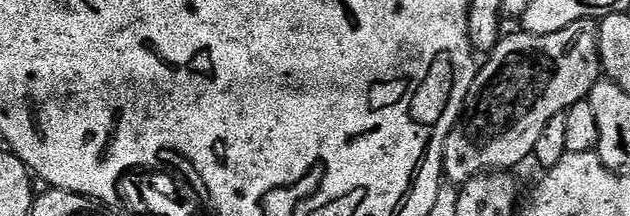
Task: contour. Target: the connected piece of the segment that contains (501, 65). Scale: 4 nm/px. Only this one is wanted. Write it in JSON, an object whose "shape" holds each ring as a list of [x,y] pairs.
{"shape":[[[586,17],[577,23],[569,23],[553,35],[533,35],[516,31],[500,36],[497,47],[478,66],[473,87],[469,91],[458,123],[451,128],[451,134],[443,145],[443,175],[450,184],[461,187],[469,179],[480,177],[492,171],[511,171],[514,165],[530,158],[537,147],[541,131],[549,119],[566,113],[573,103],[590,98],[591,89],[601,79],[599,63],[599,26]]]}

